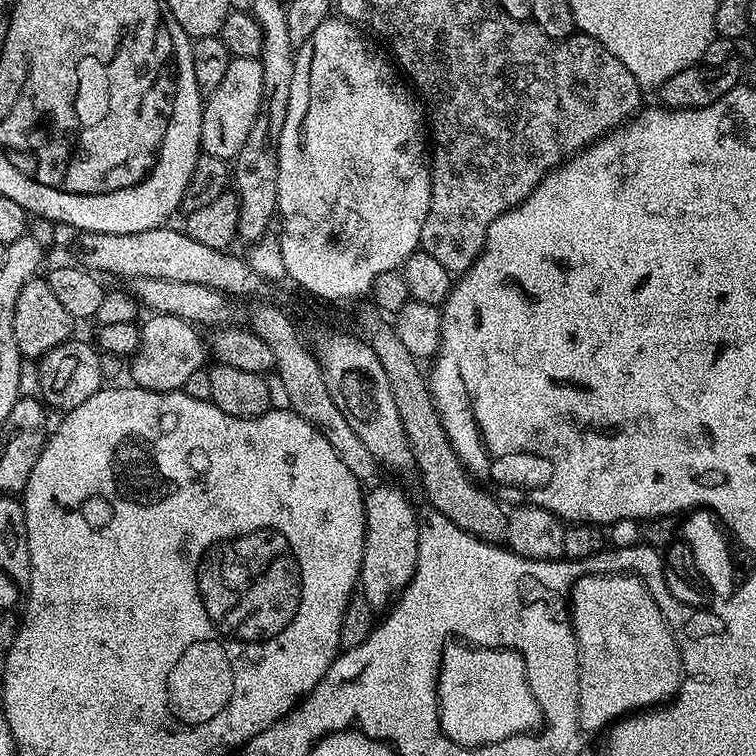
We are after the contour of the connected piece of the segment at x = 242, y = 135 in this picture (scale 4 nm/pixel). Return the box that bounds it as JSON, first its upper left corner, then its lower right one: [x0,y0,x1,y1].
[200,56,262,162]

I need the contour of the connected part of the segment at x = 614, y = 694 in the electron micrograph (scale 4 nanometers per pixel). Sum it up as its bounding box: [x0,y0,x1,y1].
[570,572,682,734]

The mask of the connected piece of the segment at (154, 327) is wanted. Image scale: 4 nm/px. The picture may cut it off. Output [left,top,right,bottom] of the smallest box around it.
[130,312,210,392]

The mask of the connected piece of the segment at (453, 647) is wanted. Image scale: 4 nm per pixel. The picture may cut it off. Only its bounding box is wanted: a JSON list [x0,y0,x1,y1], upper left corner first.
[439,640,544,745]

